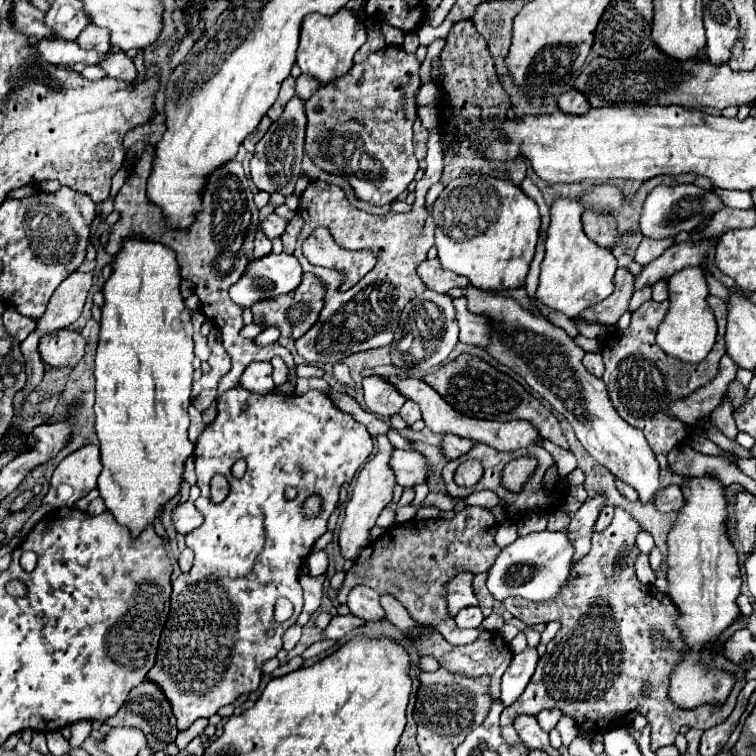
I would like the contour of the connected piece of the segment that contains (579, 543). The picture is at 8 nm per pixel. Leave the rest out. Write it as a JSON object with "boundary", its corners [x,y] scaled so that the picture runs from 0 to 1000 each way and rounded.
{"boundary":[[[788,656],[788,659],[775,661],[767,669],[767,675],[757,683],[757,688],[751,693],[751,701],[749,701],[751,714],[759,722],[759,738],[757,738],[757,743],[770,741],[780,730],[780,712],[783,712],[783,704],[786,704],[783,696],[788,690],[796,669],[799,669],[799,659]]]}

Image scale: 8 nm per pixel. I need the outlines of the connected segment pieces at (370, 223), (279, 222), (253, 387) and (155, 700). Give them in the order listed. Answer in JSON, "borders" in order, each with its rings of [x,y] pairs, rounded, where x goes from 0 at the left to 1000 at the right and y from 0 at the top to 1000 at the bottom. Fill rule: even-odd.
{"borders":[[[[574,167],[569,172],[566,183],[566,206],[563,206],[563,225],[561,235],[550,243],[550,267],[540,283],[511,283],[511,286],[495,286],[487,280],[479,280],[468,275],[455,251],[444,243],[431,241],[410,241],[407,249],[397,259],[394,283],[402,291],[402,302],[394,310],[389,339],[399,349],[402,360],[415,362],[431,381],[429,389],[429,407],[423,413],[421,426],[392,450],[392,466],[415,484],[429,481],[447,481],[463,468],[513,458],[519,452],[519,439],[524,437],[524,423],[550,389],[561,386],[558,370],[550,365],[550,352],[563,341],[563,333],[569,325],[574,325],[574,294],[571,286],[563,278],[563,254],[571,243],[577,243],[585,233],[585,172]],[[421,299],[431,299],[442,317],[455,328],[489,328],[500,339],[500,352],[495,352],[471,378],[466,378],[458,386],[444,384],[444,365],[447,360],[439,360],[434,354],[413,352],[399,336],[399,320],[402,315]]],[[[357,283],[352,291],[344,294],[344,302],[357,317],[362,317],[362,315],[373,312],[373,307],[378,304],[378,291],[370,288],[368,283]]],[[[333,479],[320,495],[320,511],[331,519],[354,521],[362,516],[360,505],[360,481],[357,479]]],[[[190,902],[180,910],[175,910],[175,915],[169,918],[169,926],[164,931],[164,937],[159,937],[156,944],[146,947],[140,952],[143,960],[172,960],[172,963],[185,963],[196,979],[196,989],[201,997],[220,992],[222,984],[228,984],[233,979],[233,950],[228,947],[228,937],[222,931],[222,926],[217,923],[217,918],[212,915],[212,910],[206,910],[206,905],[201,902]]]]}

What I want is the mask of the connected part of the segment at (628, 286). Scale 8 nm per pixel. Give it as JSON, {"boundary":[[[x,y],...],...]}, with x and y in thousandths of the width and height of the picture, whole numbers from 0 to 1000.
{"boundary":[[[817,354],[812,362],[812,378],[815,378],[812,386],[802,397],[794,397],[783,407],[775,407],[765,418],[759,418],[759,423],[775,423],[780,429],[788,426],[796,431],[812,431],[817,426],[817,421],[828,413],[831,399],[839,389],[836,370],[839,370],[839,365],[828,354]]]}

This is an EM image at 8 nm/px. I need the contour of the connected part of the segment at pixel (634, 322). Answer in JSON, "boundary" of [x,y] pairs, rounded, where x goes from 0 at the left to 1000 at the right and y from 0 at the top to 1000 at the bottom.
{"boundary":[[[937,392],[937,402],[950,426],[950,447],[947,447],[947,455],[939,463],[939,468],[923,481],[894,476],[884,468],[878,468],[876,460],[868,455],[868,434],[873,429],[873,423],[878,423],[884,399],[854,397],[841,413],[836,413],[833,431],[823,439],[812,439],[796,460],[796,474],[799,474],[799,484],[802,484],[802,489],[796,495],[796,505],[804,513],[804,524],[815,540],[815,545],[820,545],[820,550],[825,556],[831,556],[831,561],[836,561],[839,566],[847,566],[852,571],[860,593],[868,601],[884,601],[892,590],[902,587],[910,579],[907,561],[899,561],[897,556],[889,556],[881,548],[884,534],[897,526],[905,526],[907,521],[915,521],[926,511],[944,503],[944,497],[950,495],[950,479],[960,468],[958,466],[958,439],[960,439],[963,405],[960,405],[960,399],[955,399],[947,392]]]}

